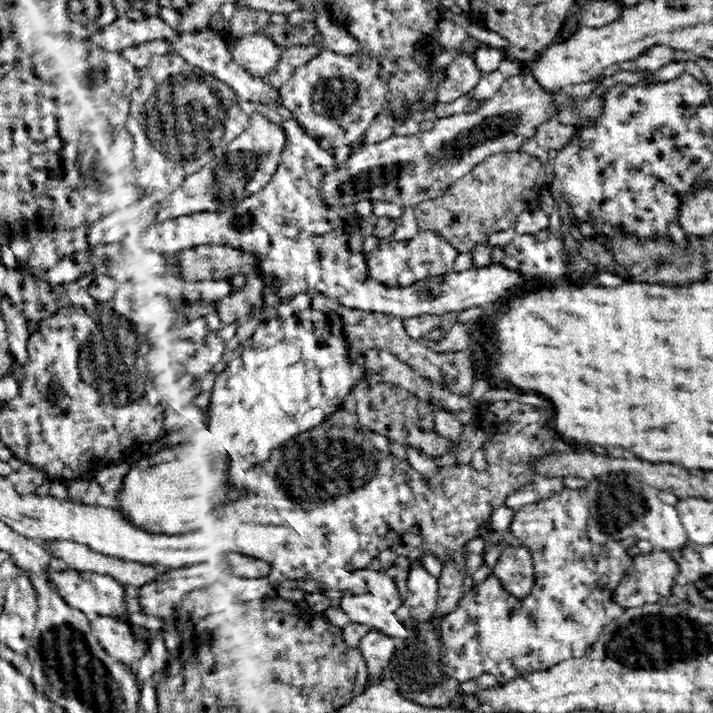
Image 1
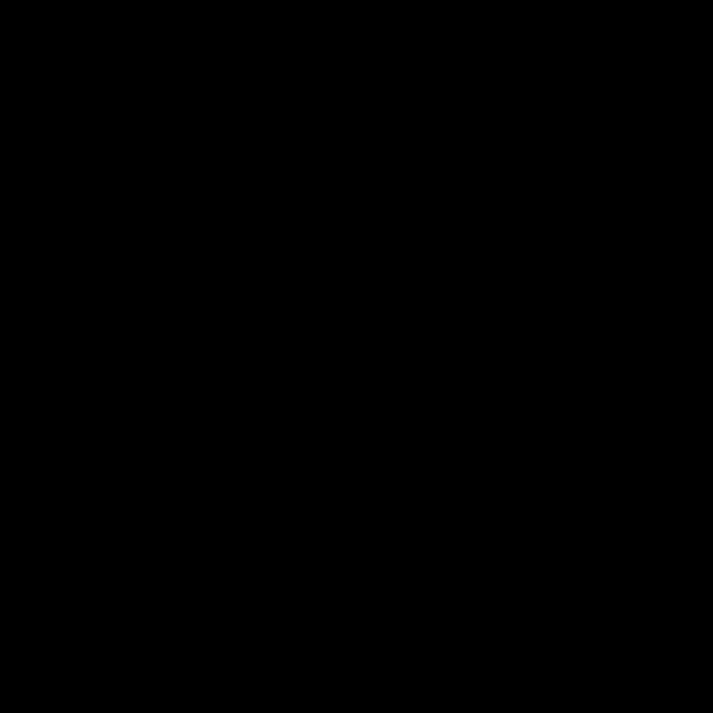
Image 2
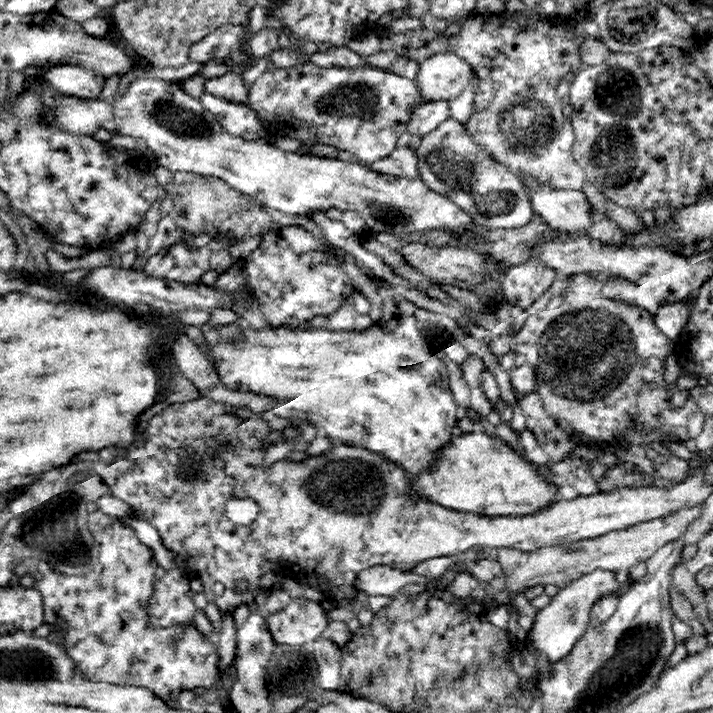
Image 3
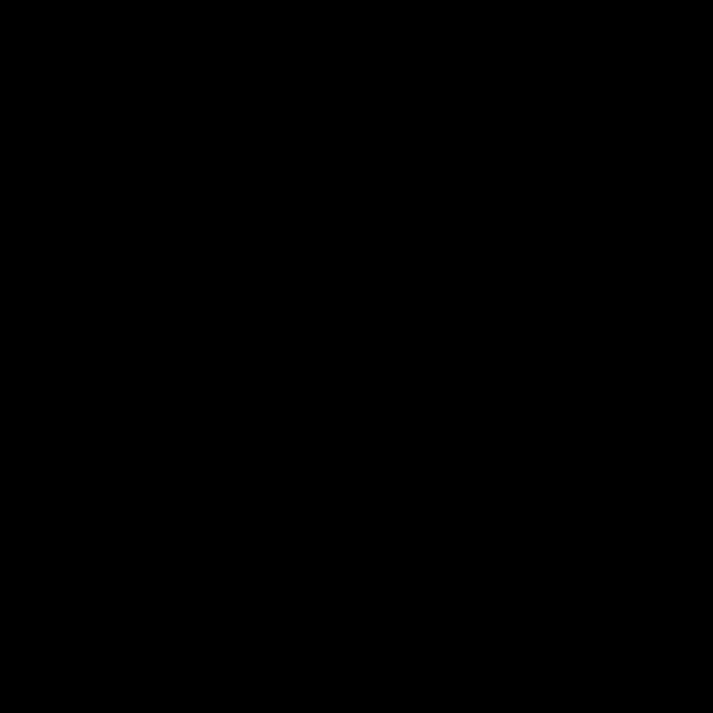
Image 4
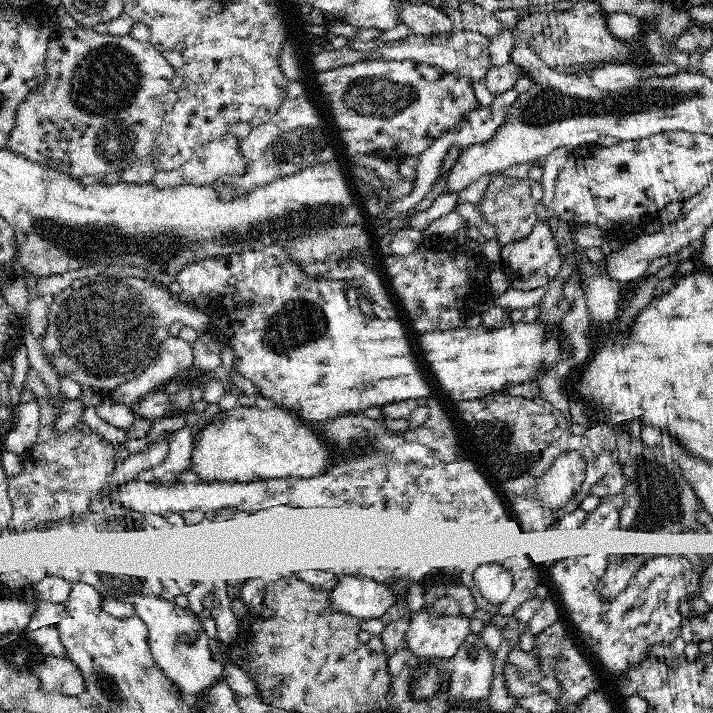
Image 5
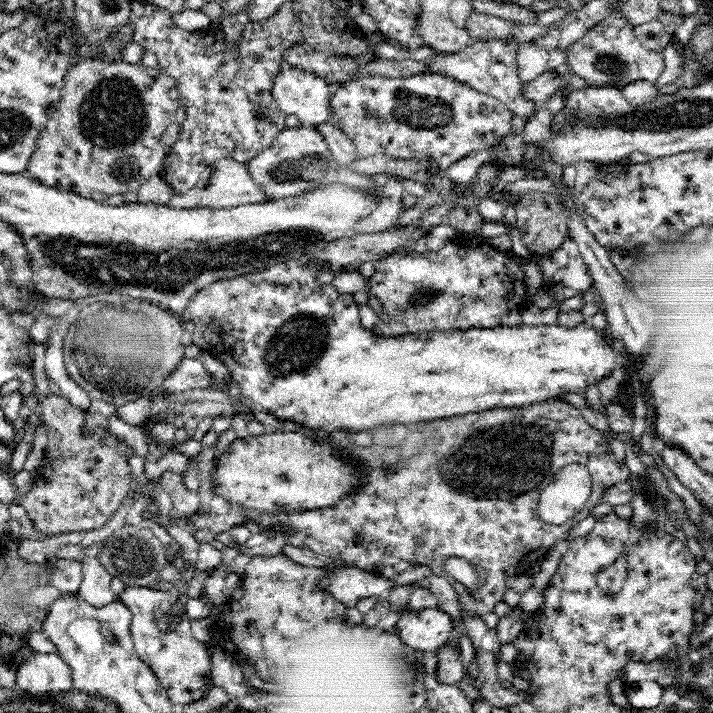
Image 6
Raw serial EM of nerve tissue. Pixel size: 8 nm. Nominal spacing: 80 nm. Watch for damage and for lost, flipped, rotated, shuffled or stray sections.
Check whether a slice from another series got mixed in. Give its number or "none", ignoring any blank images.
none

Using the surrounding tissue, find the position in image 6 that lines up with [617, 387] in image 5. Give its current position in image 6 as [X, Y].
[641, 400]

